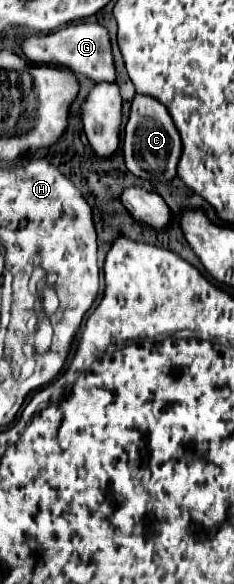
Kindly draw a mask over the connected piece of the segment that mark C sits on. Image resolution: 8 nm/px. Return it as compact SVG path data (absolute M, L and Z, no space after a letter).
M135 93L131 101L129 121L123 133L123 157L125 157L127 169L141 179L151 179L151 183L169 181L175 177L179 155L181 155L181 137L165 105L151 95Z

